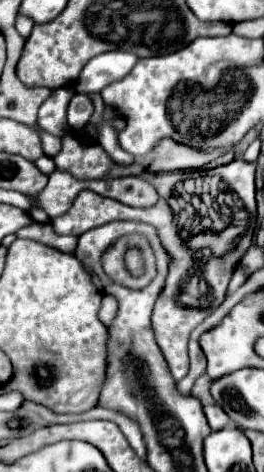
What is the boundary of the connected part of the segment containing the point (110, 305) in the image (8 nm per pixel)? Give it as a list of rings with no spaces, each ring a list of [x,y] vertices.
[[[103,297],[103,305],[101,305],[101,311],[99,311],[99,319],[107,325],[107,323],[111,323],[113,319],[111,317],[115,317],[115,311],[117,311],[117,301],[113,299],[113,297]]]

